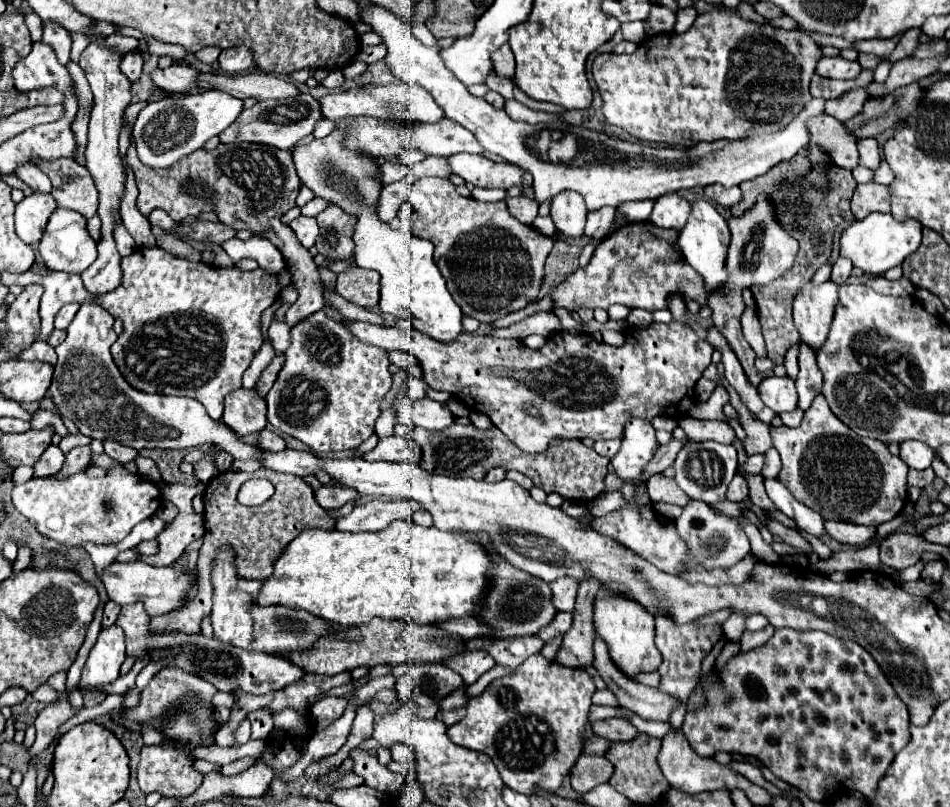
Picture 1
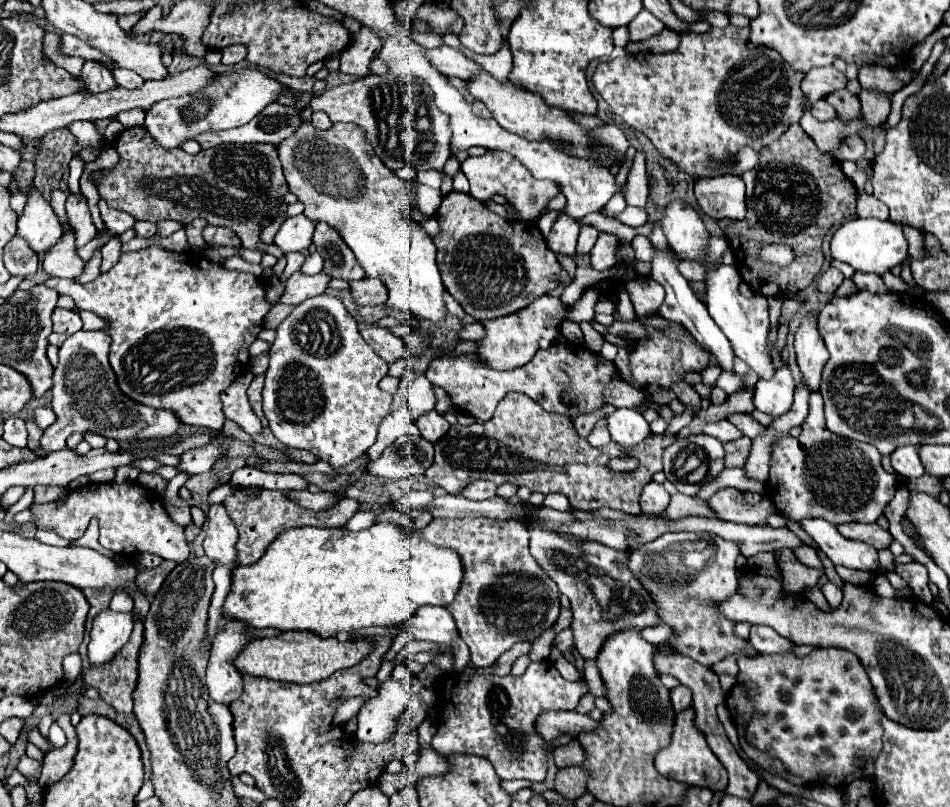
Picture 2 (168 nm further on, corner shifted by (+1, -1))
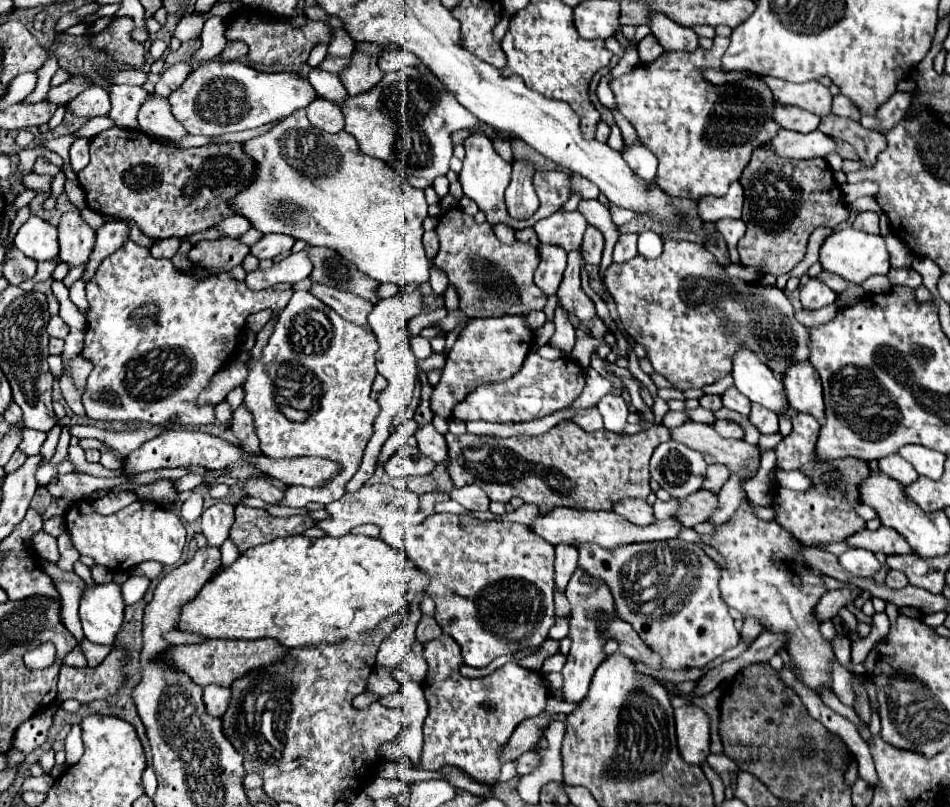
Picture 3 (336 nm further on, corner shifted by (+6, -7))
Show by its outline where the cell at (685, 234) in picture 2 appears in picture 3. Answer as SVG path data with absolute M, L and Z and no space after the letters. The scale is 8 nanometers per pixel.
M666 240L664 252L658 260L646 260L639 254L624 264L610 264L604 276L604 284L616 302L624 330L646 348L646 358L654 370L662 374L678 390L702 388L724 378L732 370L734 346L724 340L720 322L732 320L740 328L740 340L752 348L762 362L766 362L774 374L784 374L796 360L806 360L808 350L808 328L794 318L790 300L782 290L774 286L754 286L738 278L728 278L724 268L708 252L706 246L688 240Z

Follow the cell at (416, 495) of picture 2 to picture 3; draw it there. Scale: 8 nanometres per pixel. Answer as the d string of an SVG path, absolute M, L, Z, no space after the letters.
M370 484L370 486L362 486L362 490L346 492L340 500L328 504L330 518L318 522L318 528L322 528L328 536L344 536L350 532L350 528L358 526L360 520L372 522L372 524L380 526L380 530L382 530L380 536L382 536L382 540L386 540L386 544L404 552L402 536L410 528L410 520L418 512L418 508L420 508L418 494L414 494L410 490L396 490L396 488L384 486L384 484Z

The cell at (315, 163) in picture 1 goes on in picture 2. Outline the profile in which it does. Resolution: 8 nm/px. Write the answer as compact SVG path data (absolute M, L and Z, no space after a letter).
M303 120L295 134L275 148L279 152L289 190L305 206L303 214L315 224L327 222L331 228L335 228L345 244L353 250L365 274L371 278L381 278L385 282L389 290L387 306L409 310L421 318L439 322L447 312L443 304L445 288L435 264L435 244L431 236L421 228L421 224L411 218L411 212L417 208L413 182L403 182L393 170L389 170L373 152L371 144L367 144L363 130L359 130L355 124L337 122L329 130L317 130L311 122Z

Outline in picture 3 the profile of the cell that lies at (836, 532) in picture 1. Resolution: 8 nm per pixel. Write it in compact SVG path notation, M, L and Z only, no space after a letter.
M880 526L876 532L872 530L860 530L856 534L852 534L850 538L846 538L846 544L848 546L854 546L854 548L866 548L866 550L872 550L874 554L876 552L884 552L886 556L894 556L894 554L910 554L910 546L906 544L906 540L890 530L888 526Z

